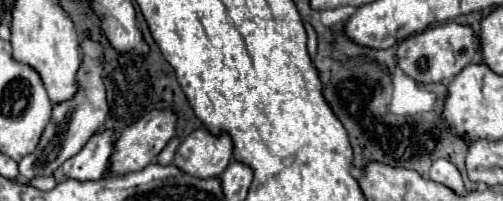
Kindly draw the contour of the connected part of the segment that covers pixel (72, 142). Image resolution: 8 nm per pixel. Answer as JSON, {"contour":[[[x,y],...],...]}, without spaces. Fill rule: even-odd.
{"contour":[[[84,40],[80,46],[82,46],[82,66],[78,70],[78,78],[76,78],[78,86],[80,86],[76,92],[76,98],[72,98],[72,102],[62,102],[60,106],[54,106],[52,118],[40,138],[38,148],[34,150],[34,154],[28,154],[18,164],[20,176],[24,178],[22,182],[30,182],[32,178],[38,178],[38,176],[52,176],[58,166],[62,166],[68,158],[76,156],[84,148],[84,144],[90,140],[90,136],[96,134],[104,126],[108,106],[106,106],[104,84],[100,82],[100,54],[102,54],[102,50],[92,40]]]}

